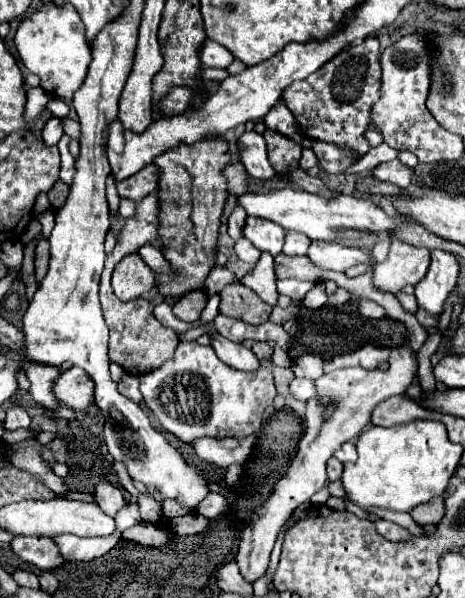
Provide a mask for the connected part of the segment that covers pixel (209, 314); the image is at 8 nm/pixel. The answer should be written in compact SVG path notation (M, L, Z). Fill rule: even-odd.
M213 295L213 297L209 297L209 301L207 301L207 307L205 307L203 315L201 315L201 323L203 323L203 325L211 323L211 321L215 319L215 315L219 313L219 309L215 307L217 303L219 303L219 295Z

